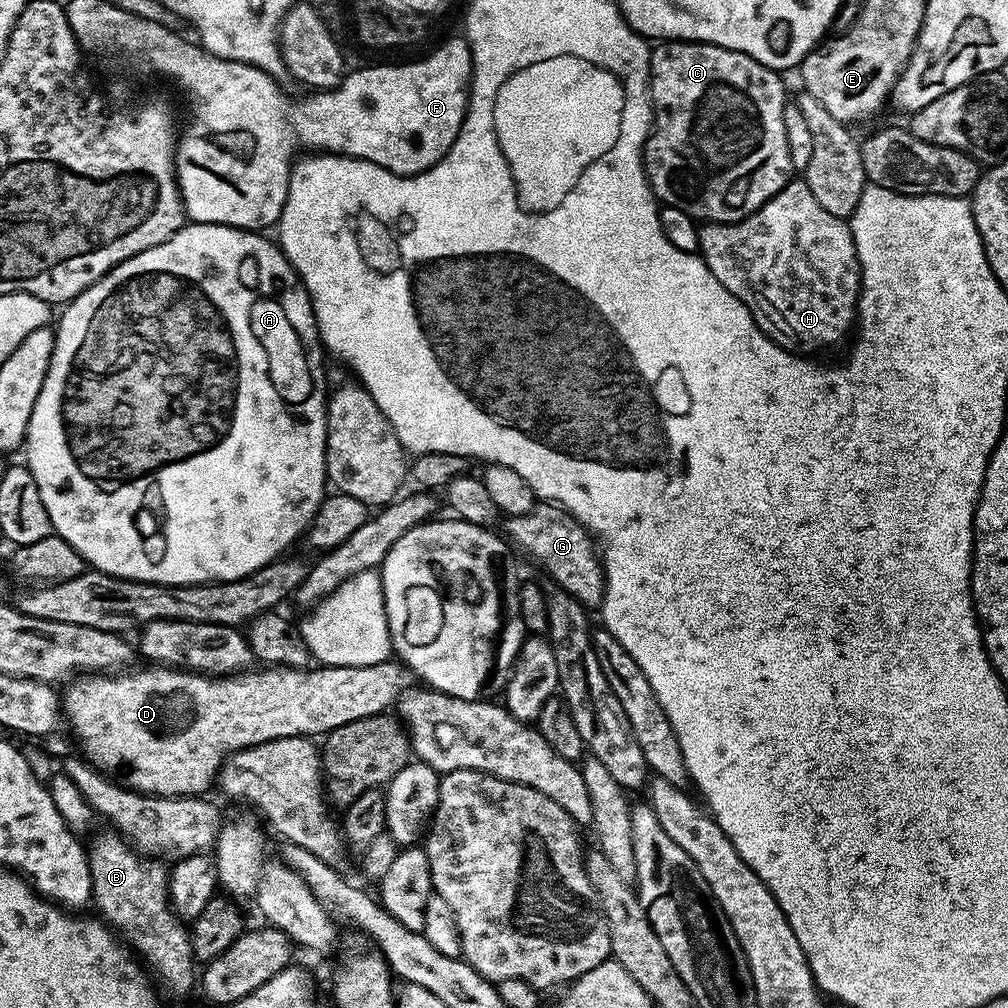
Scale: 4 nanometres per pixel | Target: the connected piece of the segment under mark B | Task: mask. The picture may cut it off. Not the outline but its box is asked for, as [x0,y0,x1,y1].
[86,831,198,996]

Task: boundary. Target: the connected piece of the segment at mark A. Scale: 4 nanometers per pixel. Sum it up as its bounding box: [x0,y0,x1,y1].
[26,222,328,584]

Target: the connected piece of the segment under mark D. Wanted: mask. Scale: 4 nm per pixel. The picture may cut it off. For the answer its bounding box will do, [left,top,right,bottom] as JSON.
[62,658,414,797]

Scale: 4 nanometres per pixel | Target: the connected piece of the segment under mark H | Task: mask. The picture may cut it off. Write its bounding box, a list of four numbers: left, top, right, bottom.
[699,178,860,354]

